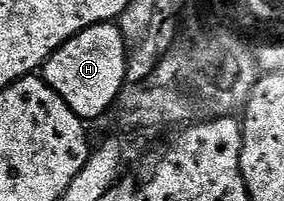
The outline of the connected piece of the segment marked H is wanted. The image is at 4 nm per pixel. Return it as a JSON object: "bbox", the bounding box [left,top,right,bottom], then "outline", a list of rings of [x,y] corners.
{"bbox":[43,21,129,120],"outline":[[[116,21],[100,22],[97,26],[87,28],[71,40],[67,40],[46,60],[43,67],[45,83],[61,97],[63,101],[83,120],[102,119],[112,109],[116,98],[127,83],[129,49],[125,42],[126,31]]]}

